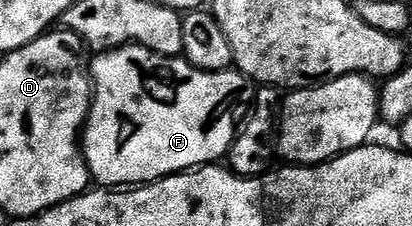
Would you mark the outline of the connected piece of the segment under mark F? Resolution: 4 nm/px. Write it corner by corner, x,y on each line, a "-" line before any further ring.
133,45
103,51
93,58
88,63
92,80
90,116
80,142
90,178
99,188
133,189
167,179
169,175
217,164
229,156
234,138
254,102
255,88
241,71
201,71
185,58
157,55
155,51

